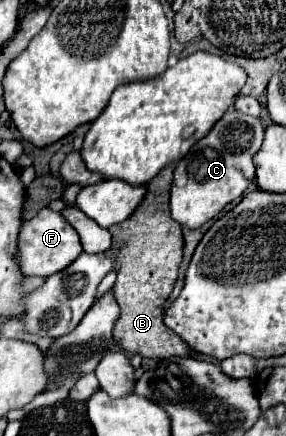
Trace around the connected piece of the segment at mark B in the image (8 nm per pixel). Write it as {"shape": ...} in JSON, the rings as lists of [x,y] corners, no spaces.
{"shape":[[[168,165],[148,183],[148,193],[134,215],[126,221],[110,227],[112,245],[120,245],[116,257],[118,279],[114,283],[114,297],[120,305],[120,319],[114,327],[114,341],[126,353],[140,353],[142,357],[174,357],[192,355],[192,349],[174,331],[164,325],[164,303],[170,297],[178,267],[182,261],[182,227],[170,217],[170,187],[172,187],[172,167]]]}

